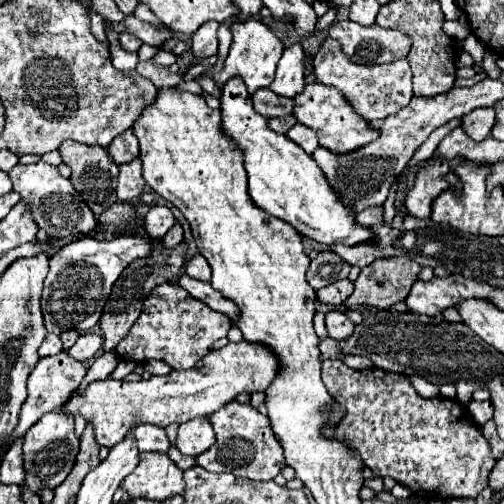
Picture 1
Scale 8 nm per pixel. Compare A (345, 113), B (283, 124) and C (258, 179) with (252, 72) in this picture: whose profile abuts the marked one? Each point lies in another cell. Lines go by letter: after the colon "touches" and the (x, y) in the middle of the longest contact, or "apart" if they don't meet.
A: apart
B: apart
C: touches (241, 79)

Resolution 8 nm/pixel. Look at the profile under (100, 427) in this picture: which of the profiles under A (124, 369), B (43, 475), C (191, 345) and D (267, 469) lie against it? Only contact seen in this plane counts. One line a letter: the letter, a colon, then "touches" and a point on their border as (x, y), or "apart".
A: touches (115, 379)
B: touches (66, 414)
C: touches (193, 366)
D: touches (222, 407)

